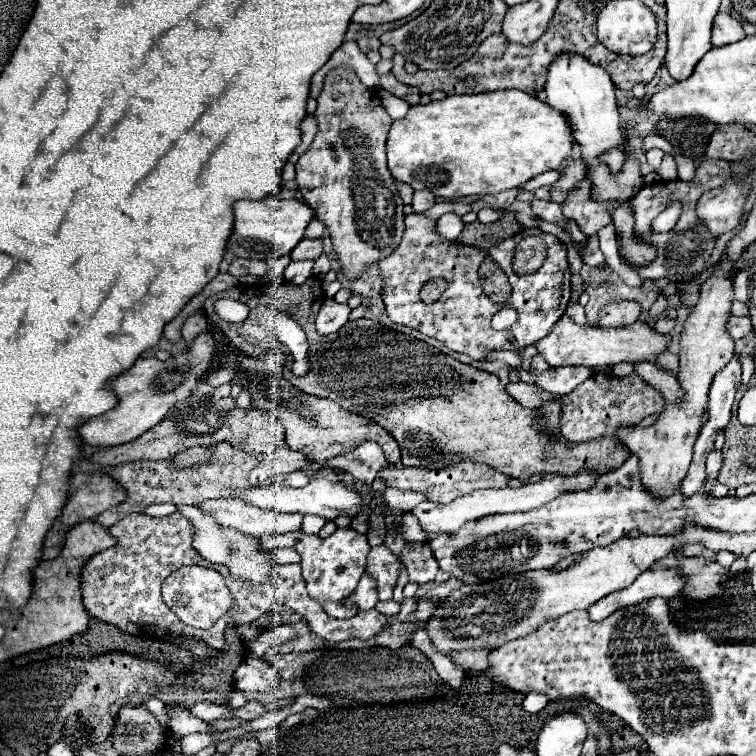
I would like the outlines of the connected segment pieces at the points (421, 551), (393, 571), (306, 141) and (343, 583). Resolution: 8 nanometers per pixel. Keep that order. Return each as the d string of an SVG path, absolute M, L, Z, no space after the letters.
M424 542L406 544L402 550L402 560L408 570L410 580L414 580L418 584L430 582L438 572L438 562L436 562L434 554L430 552L428 544L424 544Z
M384 544L368 552L366 572L378 582L378 596L390 600L398 572L400 572L400 564Z
M306 116L304 122L302 122L302 142L300 142L300 146L296 148L296 154L298 154L298 156L304 154L304 152L310 148L316 132L318 132L318 124L316 124L314 116Z
M298 530L298 532L270 536L270 538L266 538L266 546L272 546L272 548L290 546L302 554L302 576L304 576L308 594L314 600L320 600L320 602L344 600L358 586L358 580L360 580L358 566L348 566L348 560L342 560L342 532L334 532L328 538L320 538L320 536L310 536L310 534L304 534Z

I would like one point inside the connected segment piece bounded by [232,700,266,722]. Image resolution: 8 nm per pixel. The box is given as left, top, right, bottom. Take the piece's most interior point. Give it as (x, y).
(253, 709)

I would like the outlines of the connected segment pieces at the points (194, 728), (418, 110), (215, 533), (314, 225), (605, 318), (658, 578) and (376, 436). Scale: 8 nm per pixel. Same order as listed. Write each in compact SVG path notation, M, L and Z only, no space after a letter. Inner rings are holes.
M174 706L174 708L168 708L166 710L168 718L170 718L170 730L180 734L180 736L186 736L186 734L194 734L194 732L204 732L204 734L216 734L214 728L210 728L208 722L200 720L200 718L194 718L190 716L190 712L182 706Z
M496 90L486 94L446 96L426 106L412 106L404 118L392 122L386 152L388 168L396 180L410 184L414 190L428 190L438 198L454 200L520 188L530 178L562 166L570 158L572 142L570 124L560 112L522 90Z
M180 506L180 514L186 516L194 524L194 550L208 562L212 564L224 564L228 566L230 574L242 582L248 584L264 584L270 580L276 568L276 556L274 550L266 548L262 544L262 538L252 538L252 536L242 536L242 532L234 532L232 528L222 528L214 516L206 516L198 506Z
M312 220L310 222L310 226L306 228L306 234L304 234L304 238L310 238L310 240L314 240L314 238L324 238L324 232L326 232L326 226L320 222L320 220Z
M616 300L608 302L600 314L598 314L598 326L608 328L608 326L628 326L634 324L640 316L640 306L638 302L626 302L626 300Z
M672 568L672 570L646 570L642 572L628 588L612 592L610 596L604 596L602 600L594 602L588 608L588 616L596 622L602 622L602 618L610 616L612 612L648 600L648 598L674 598L680 594L680 590L684 588L686 578L682 578L682 574Z
M230 352L230 354L226 354L224 362L226 362L226 366L240 366L238 382L248 384L248 388L252 392L252 404L256 408L280 412L280 416L282 416L280 420L286 430L286 442L292 450L304 452L306 456L310 456L314 460L328 460L328 458L334 458L340 454L348 454L354 448L358 448L362 442L372 440L382 446L386 460L390 464L400 464L398 442L374 420L370 420L366 416L358 416L350 410L344 410L334 400L310 396L310 394L298 390L296 386L292 386L288 380L284 380L282 374L260 372L260 368L258 368L260 364L256 364L256 358L248 358L248 356Z

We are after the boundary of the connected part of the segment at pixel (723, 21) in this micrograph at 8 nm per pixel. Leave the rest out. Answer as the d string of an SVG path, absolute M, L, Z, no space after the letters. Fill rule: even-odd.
M718 12L718 16L714 18L714 28L712 28L712 46L724 46L730 42L738 42L744 36L746 34L738 18L726 12Z

